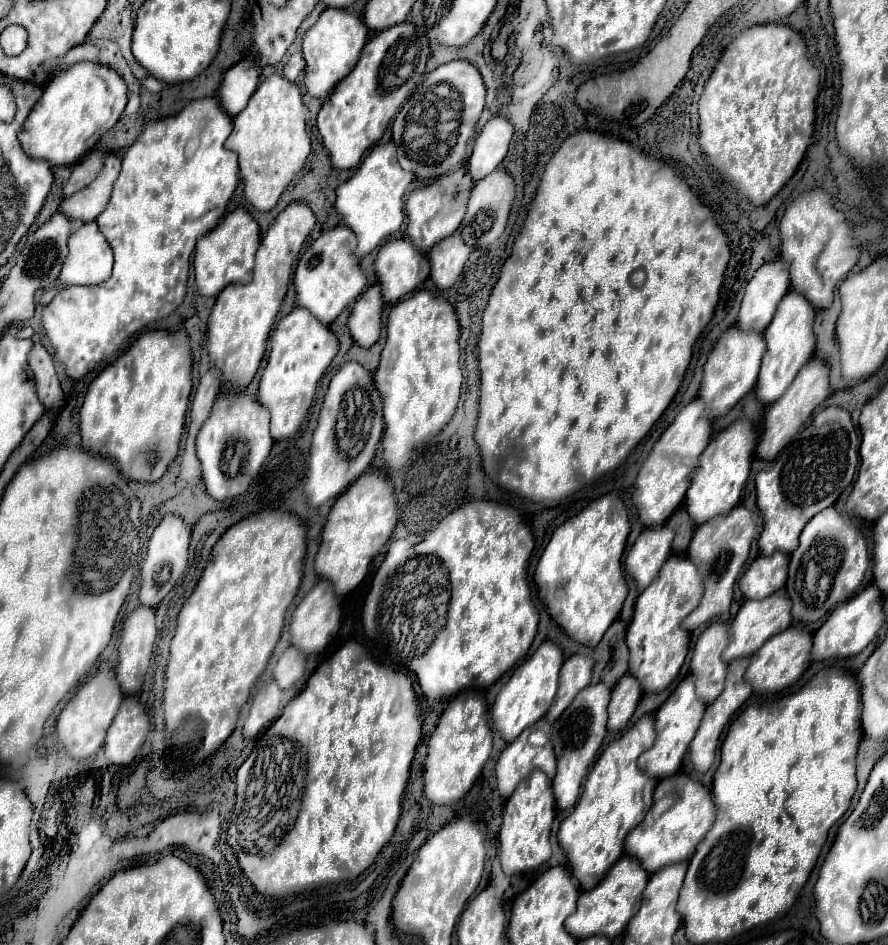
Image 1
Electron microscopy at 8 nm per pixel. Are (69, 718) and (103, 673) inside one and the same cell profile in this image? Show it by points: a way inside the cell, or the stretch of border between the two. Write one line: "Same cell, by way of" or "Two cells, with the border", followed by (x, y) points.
Same cell, by way of (94, 702)

